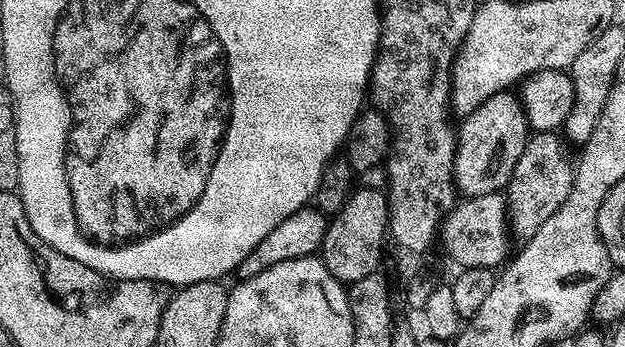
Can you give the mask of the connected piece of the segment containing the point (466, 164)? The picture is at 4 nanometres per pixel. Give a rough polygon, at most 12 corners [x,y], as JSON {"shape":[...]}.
{"shape":[[511,91],[458,122],[453,184],[468,198],[496,192],[498,153],[513,163],[529,126]]}

